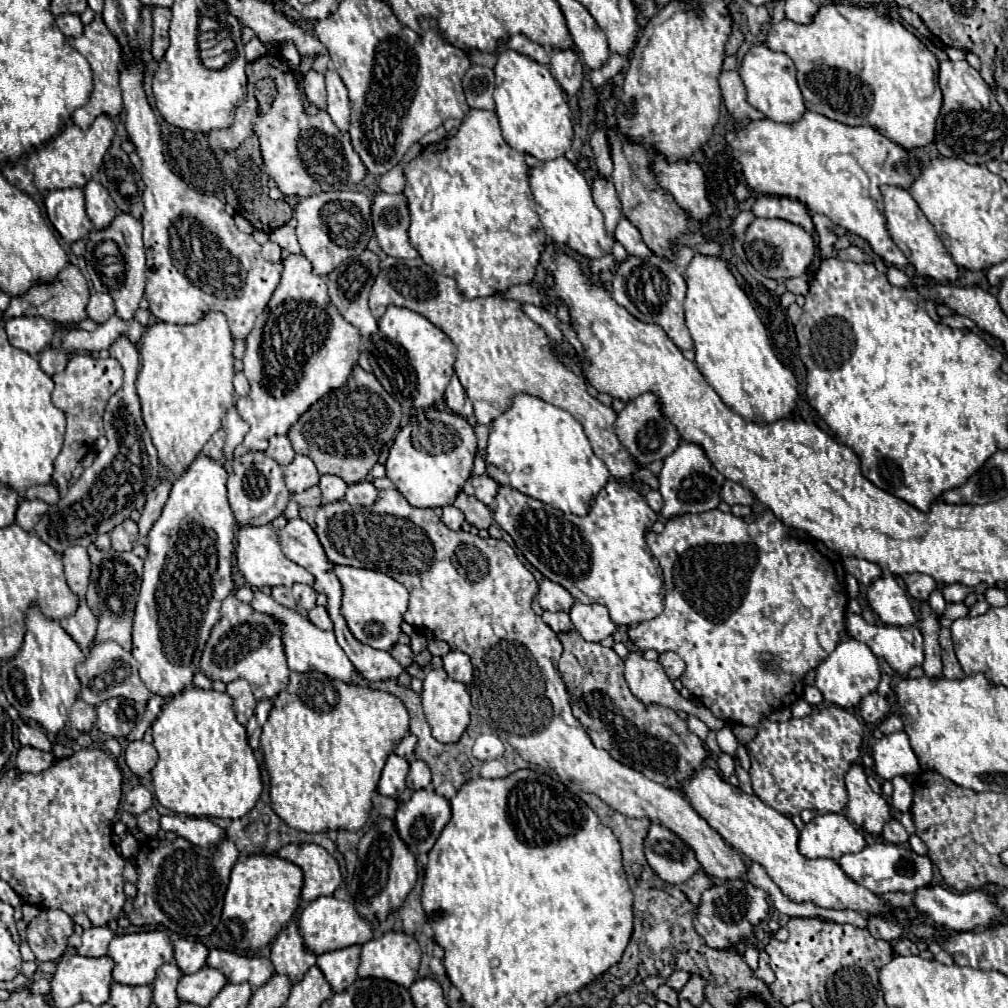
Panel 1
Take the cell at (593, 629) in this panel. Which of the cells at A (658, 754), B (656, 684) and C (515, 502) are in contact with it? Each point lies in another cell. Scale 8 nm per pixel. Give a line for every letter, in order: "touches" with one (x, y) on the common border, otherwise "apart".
A: touches (583, 638)
B: apart
C: touches (600, 604)

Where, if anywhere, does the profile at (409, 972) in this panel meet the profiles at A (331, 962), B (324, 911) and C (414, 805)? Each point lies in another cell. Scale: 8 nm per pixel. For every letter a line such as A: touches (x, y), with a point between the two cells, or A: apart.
A: touches (359, 961)
B: touches (368, 940)
C: apart

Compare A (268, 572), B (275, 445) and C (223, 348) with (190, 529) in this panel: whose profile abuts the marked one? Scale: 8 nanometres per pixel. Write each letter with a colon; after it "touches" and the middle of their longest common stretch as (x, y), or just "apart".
A: touches (234, 542)
B: apart
C: touches (189, 464)

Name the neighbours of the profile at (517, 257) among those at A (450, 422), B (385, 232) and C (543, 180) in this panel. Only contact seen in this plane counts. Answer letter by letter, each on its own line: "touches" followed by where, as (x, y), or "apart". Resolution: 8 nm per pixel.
A: apart
B: touches (409, 224)
C: touches (534, 206)

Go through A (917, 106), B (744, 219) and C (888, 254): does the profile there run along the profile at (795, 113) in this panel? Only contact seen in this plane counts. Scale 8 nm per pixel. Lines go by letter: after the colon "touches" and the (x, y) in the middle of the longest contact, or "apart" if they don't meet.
A: touches (795, 70)
B: apart
C: touches (785, 122)

